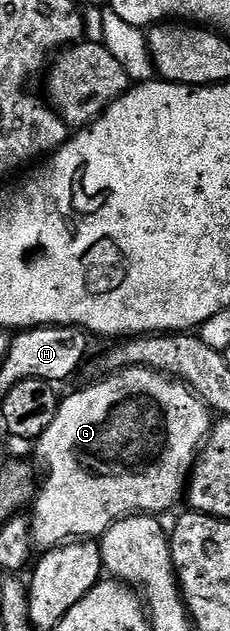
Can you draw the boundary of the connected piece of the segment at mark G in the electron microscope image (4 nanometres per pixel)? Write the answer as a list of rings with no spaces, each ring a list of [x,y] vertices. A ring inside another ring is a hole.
[[[126,367],[107,376],[101,383],[92,383],[89,387],[84,387],[81,391],[76,391],[73,395],[64,395],[59,400],[59,407],[54,421],[50,422],[49,428],[41,433],[39,439],[35,440],[36,455],[40,458],[40,463],[48,467],[48,472],[42,475],[42,482],[30,504],[30,518],[32,521],[31,542],[40,546],[41,552],[50,551],[61,543],[69,541],[92,541],[101,535],[105,535],[115,523],[120,519],[126,519],[129,515],[151,515],[153,517],[163,516],[163,511],[168,511],[176,502],[181,502],[186,491],[192,465],[196,461],[196,456],[200,454],[200,448],[204,446],[204,440],[208,437],[208,432],[212,429],[214,422],[213,412],[206,404],[195,395],[189,387],[184,386],[179,379],[171,379],[168,375],[163,375],[150,367]]]

